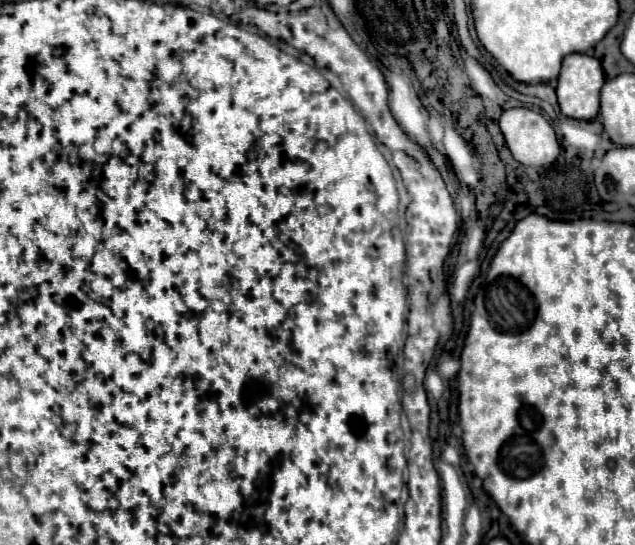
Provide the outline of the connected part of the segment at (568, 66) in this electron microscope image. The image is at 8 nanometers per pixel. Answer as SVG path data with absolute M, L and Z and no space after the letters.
M568 54L562 60L556 94L564 116L594 120L600 110L600 88L606 82L602 64L588 54Z

